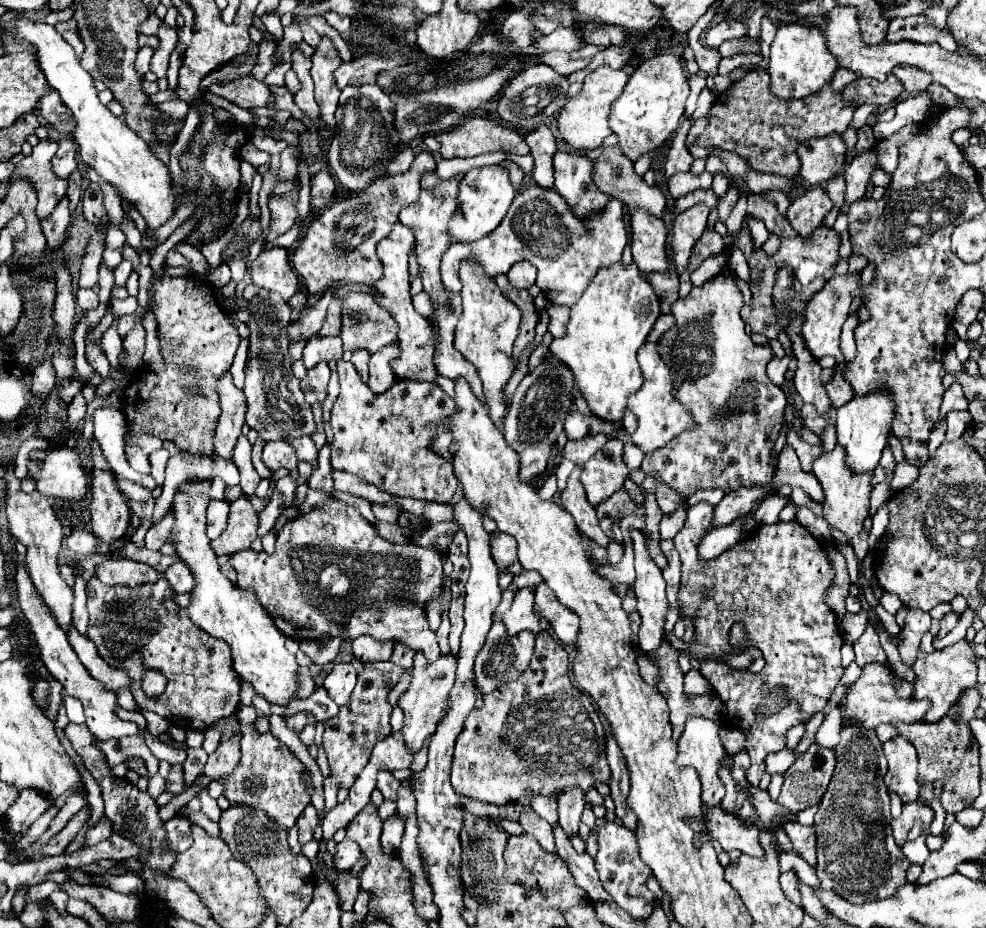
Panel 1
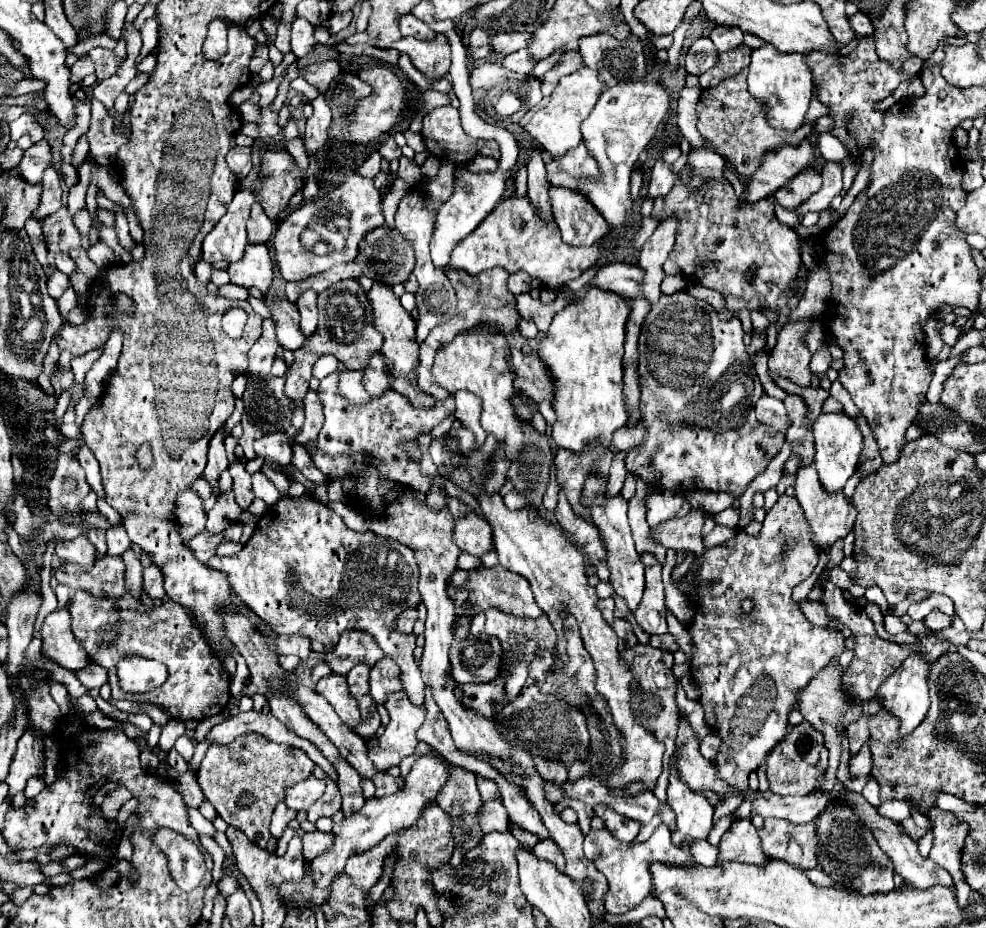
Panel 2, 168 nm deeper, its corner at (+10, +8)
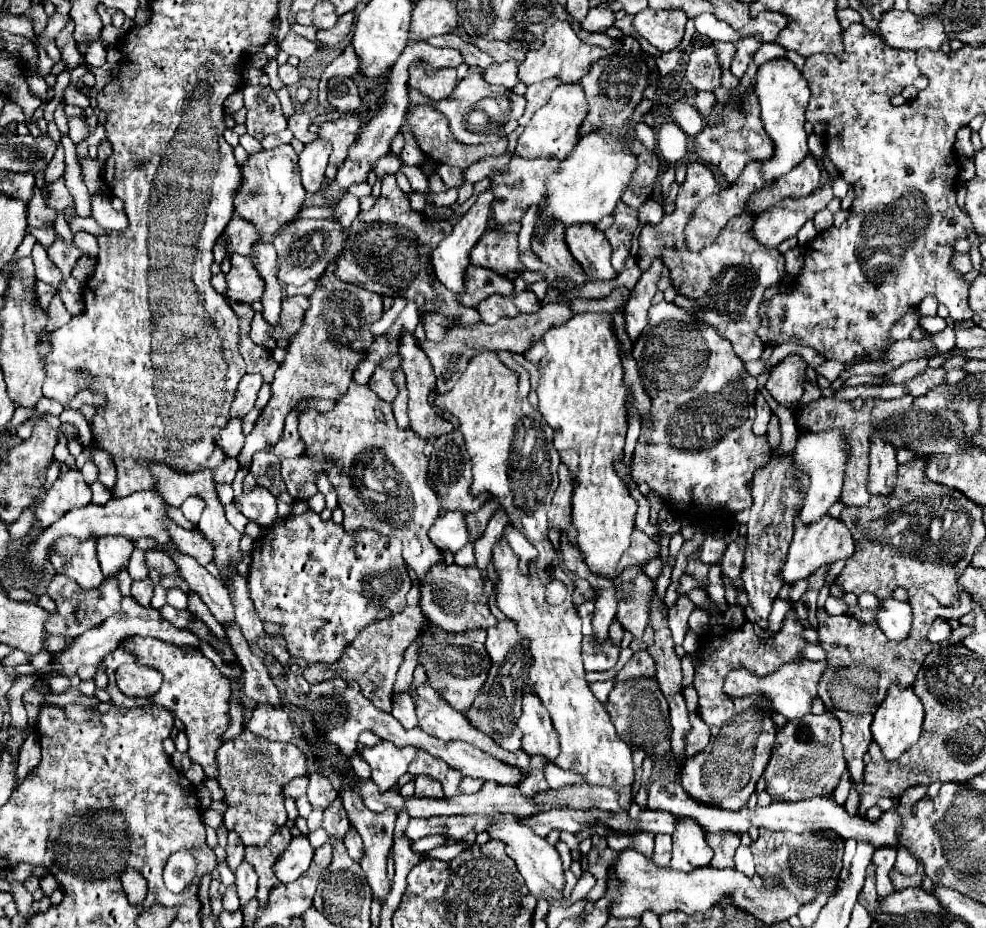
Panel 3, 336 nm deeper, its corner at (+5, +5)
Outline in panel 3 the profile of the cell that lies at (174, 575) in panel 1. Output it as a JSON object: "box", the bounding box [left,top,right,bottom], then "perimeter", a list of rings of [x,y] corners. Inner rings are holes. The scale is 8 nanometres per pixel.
{"box":[132,579,152,607],"perimeter":[[[150,579],[132,581],[132,597],[138,599],[140,605],[150,607],[150,601],[152,601],[152,581]]]}

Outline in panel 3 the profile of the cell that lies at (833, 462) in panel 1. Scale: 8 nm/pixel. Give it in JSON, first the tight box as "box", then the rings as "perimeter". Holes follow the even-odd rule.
{"box":[782,515,854,585],"perimeter":[[[796,515],[794,517],[794,539],[790,543],[786,565],[782,567],[782,579],[792,585],[798,579],[810,577],[810,573],[814,573],[818,567],[830,565],[838,559],[848,559],[852,553],[854,553],[854,539],[852,539],[848,527],[840,519],[824,515],[822,519],[818,519],[818,523],[806,525]]]}

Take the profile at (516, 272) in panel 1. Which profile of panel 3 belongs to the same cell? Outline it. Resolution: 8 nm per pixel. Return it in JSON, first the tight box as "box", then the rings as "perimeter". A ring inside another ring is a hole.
{"box":[514,289,540,313],"perimeter":[[[524,289],[524,291],[520,291],[516,295],[514,305],[518,307],[520,313],[534,313],[534,311],[538,311],[540,301],[538,301],[538,297],[536,297],[536,293],[532,289]]]}

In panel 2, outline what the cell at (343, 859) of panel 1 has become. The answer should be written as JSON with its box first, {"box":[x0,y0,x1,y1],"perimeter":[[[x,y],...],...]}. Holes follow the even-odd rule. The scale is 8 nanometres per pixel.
{"box":[301,830,333,860],"perimeter":[[[315,830],[315,832],[307,832],[307,834],[303,834],[301,840],[303,840],[303,848],[301,848],[301,856],[303,856],[303,860],[313,860],[315,856],[319,856],[319,854],[325,852],[327,848],[331,848],[331,840],[333,840],[333,836]]]}

